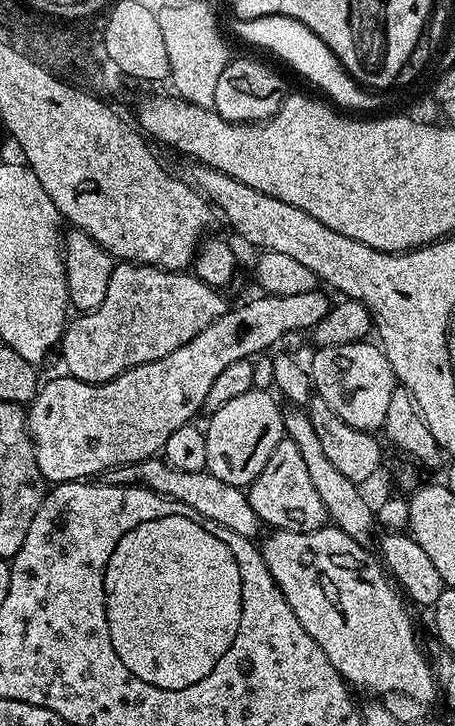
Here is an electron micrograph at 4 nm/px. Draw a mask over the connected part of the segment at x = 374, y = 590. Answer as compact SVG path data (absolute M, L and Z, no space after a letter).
M325 526L313 532L272 530L267 534L269 536L263 537L264 544L261 543L259 549L272 581L278 590L282 590L286 602L290 602L290 610L294 610L298 622L302 622L302 630L306 630L306 634L318 642L322 654L330 658L330 666L338 670L345 682L353 689L377 692L380 696L397 692L420 704L437 699L436 677L432 675L432 666L429 657L422 651L422 644L420 648L416 624L408 613L409 605L402 599L383 563L375 555L368 556L369 549L365 545L335 526Z

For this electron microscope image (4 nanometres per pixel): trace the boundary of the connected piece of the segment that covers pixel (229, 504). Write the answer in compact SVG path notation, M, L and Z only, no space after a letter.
M153 458L142 460L139 464L119 464L117 468L109 468L103 473L102 480L105 484L143 485L159 496L168 496L190 506L190 510L202 514L202 518L218 522L218 526L226 526L226 530L247 540L255 541L261 535L262 525L258 514L254 514L254 506L250 506L247 491L238 486L230 486L230 482L222 482L222 478L214 478L214 474L206 470L178 470L162 458Z

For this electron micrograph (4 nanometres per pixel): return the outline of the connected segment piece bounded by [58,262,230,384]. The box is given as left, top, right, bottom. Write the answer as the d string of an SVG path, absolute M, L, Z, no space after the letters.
M117 263L110 274L110 287L106 290L106 298L102 298L102 306L92 312L79 313L75 317L77 320L67 321L58 345L58 352L64 355L64 364L68 367L65 368L67 375L87 384L104 384L134 366L166 358L166 354L178 350L178 346L186 346L186 342L202 334L210 322L229 312L230 303L224 295L223 291L211 288L195 274L184 270L167 272L165 268L152 268L148 264Z

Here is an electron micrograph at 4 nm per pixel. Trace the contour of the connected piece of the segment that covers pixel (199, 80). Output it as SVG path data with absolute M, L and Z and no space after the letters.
M196 2L191 8L177 8L164 12L158 18L162 30L162 39L166 46L166 55L170 58L170 84L173 84L175 95L194 106L212 108L214 90L222 70L226 70L230 59L228 44L220 33L220 24L216 16L208 12L206 5Z

